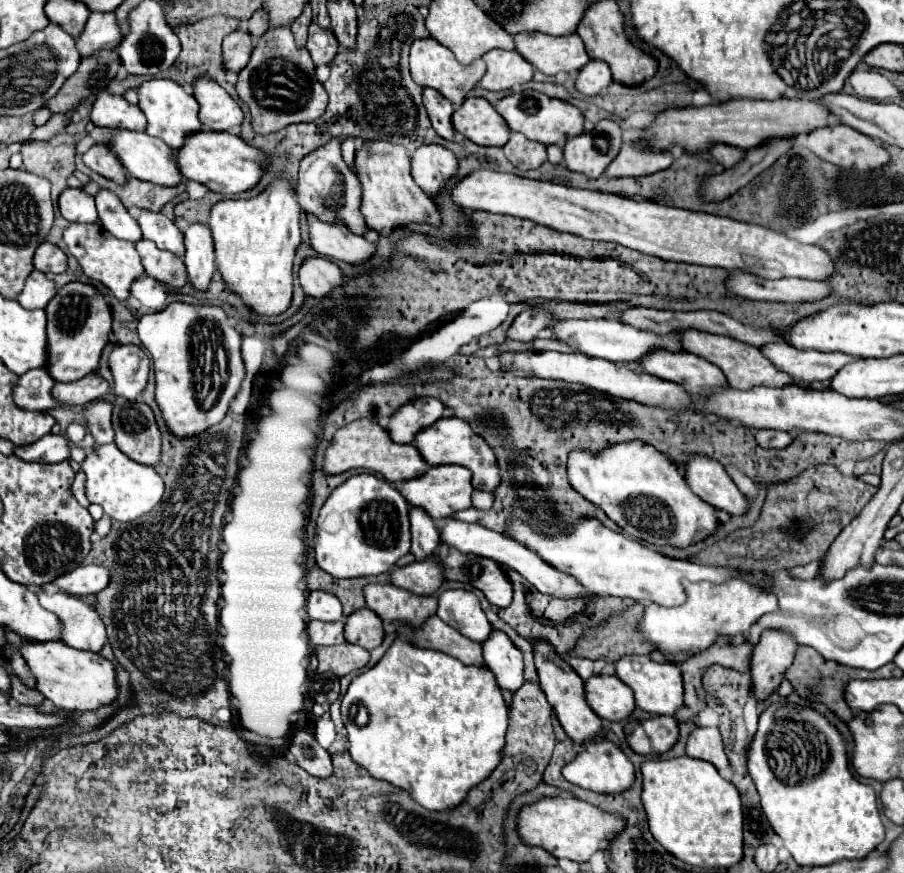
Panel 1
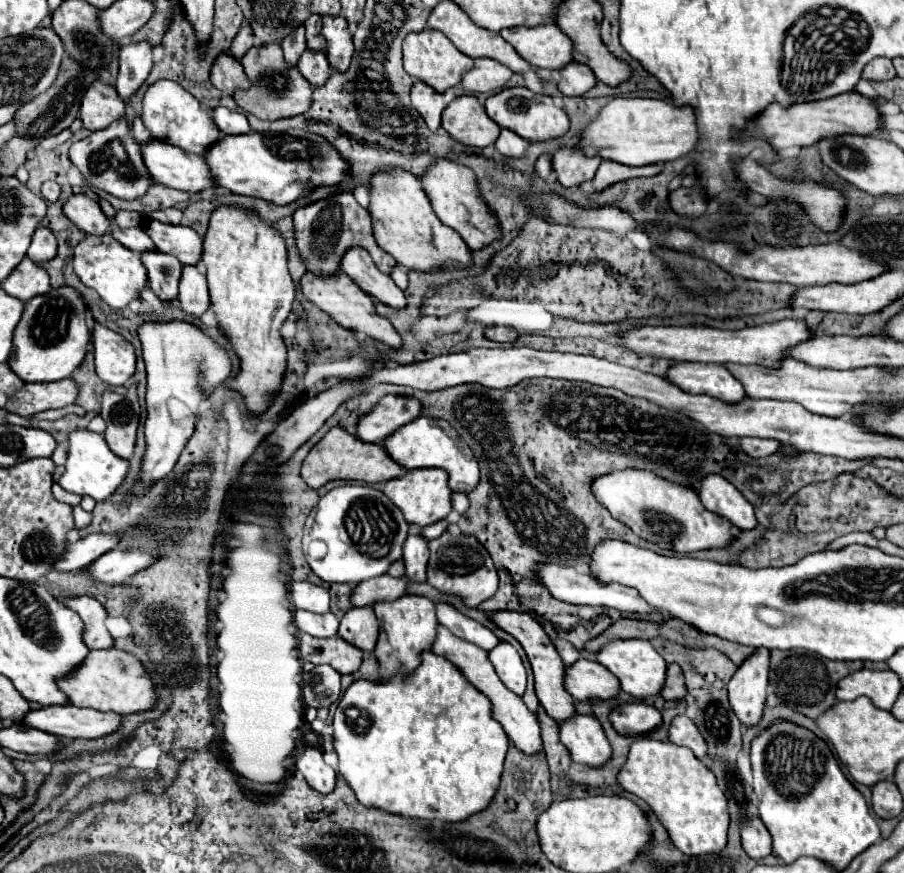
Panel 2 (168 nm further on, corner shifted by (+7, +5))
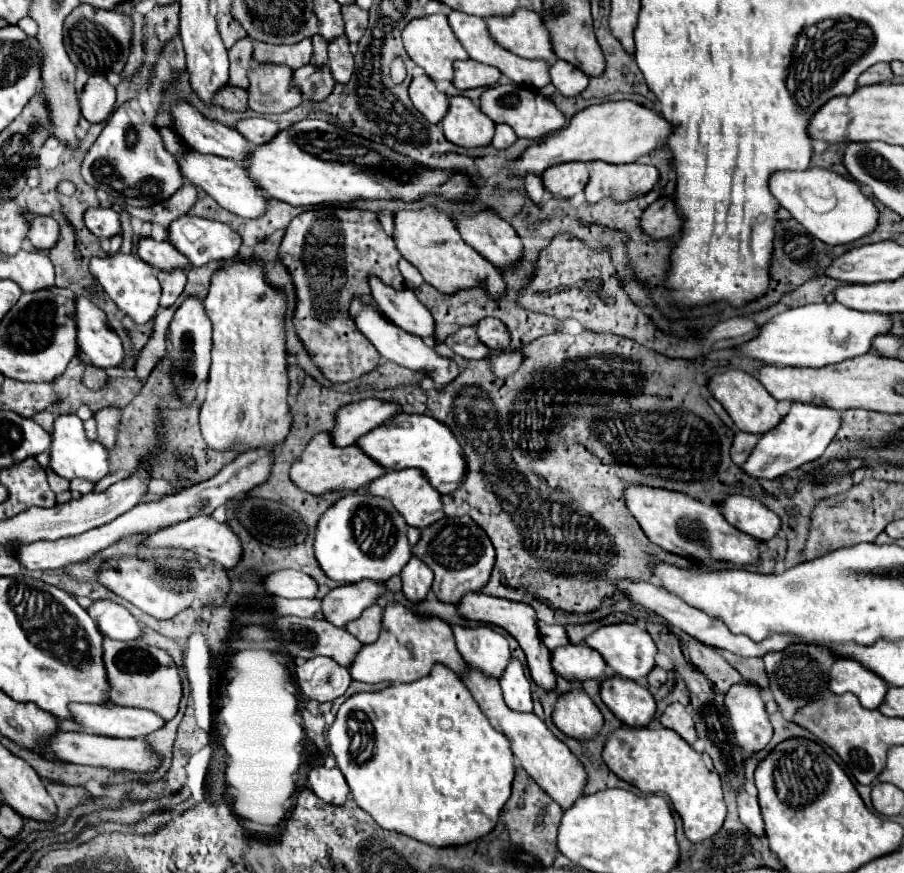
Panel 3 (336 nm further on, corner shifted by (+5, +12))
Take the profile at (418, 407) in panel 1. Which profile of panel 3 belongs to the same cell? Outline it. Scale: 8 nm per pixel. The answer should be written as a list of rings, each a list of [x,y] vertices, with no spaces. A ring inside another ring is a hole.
[[[375,398],[351,402],[341,408],[337,424],[331,430],[331,434],[335,436],[335,442],[339,446],[351,446],[373,428],[389,422],[397,412],[399,412],[397,402],[385,402]]]

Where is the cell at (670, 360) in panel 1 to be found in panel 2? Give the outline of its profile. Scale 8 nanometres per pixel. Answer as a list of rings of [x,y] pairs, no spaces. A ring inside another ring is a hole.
[[[679,363],[669,369],[667,375],[675,385],[679,385],[685,393],[693,395],[709,395],[723,403],[739,403],[745,399],[743,385],[727,371],[725,365],[717,363]]]

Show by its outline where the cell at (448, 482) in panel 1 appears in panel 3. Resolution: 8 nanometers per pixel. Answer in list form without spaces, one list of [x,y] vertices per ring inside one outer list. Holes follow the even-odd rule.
[[[405,468],[405,470],[387,472],[387,474],[383,474],[381,478],[373,480],[369,484],[369,492],[375,494],[375,496],[389,498],[395,504],[395,508],[403,514],[403,518],[405,518],[405,522],[409,526],[415,526],[415,528],[423,530],[427,526],[431,526],[433,522],[445,518],[441,494],[431,486],[431,482],[427,480],[427,476],[419,468]]]

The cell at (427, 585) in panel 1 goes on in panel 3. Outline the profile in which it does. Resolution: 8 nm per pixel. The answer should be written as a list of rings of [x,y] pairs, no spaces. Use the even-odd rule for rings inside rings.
[[[361,580],[355,584],[343,584],[333,588],[327,598],[323,598],[323,612],[327,612],[325,620],[343,628],[365,608],[373,606],[385,590],[385,584],[375,580]]]

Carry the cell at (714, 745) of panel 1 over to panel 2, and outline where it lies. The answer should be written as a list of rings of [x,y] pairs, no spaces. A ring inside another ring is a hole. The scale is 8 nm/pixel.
[[[677,715],[671,721],[669,741],[675,743],[675,745],[689,747],[695,753],[695,757],[703,757],[707,753],[707,743],[705,743],[703,735],[695,727],[695,723],[689,717],[685,717],[685,715]]]

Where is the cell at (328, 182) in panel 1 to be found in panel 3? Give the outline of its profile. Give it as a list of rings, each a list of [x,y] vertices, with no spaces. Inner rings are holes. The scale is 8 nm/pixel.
[[[359,208],[303,212],[291,220],[279,256],[293,274],[297,290],[295,328],[313,362],[331,382],[349,382],[373,370],[381,360],[379,352],[355,328],[347,304],[353,296],[359,296],[375,306],[367,288],[369,274],[379,276],[385,284],[403,288],[403,276],[397,268],[401,254],[393,238],[385,234],[377,216]],[[353,332],[357,332],[359,338],[353,338]]]

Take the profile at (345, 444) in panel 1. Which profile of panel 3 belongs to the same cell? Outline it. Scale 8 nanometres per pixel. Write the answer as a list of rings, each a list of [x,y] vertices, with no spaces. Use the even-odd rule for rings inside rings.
[[[319,432],[303,450],[303,456],[299,456],[299,460],[295,460],[291,466],[291,480],[305,492],[323,494],[327,490],[357,490],[375,478],[381,478],[385,472],[387,470],[379,462],[375,464],[375,460],[367,456],[359,446],[339,448],[335,446],[331,432]]]

